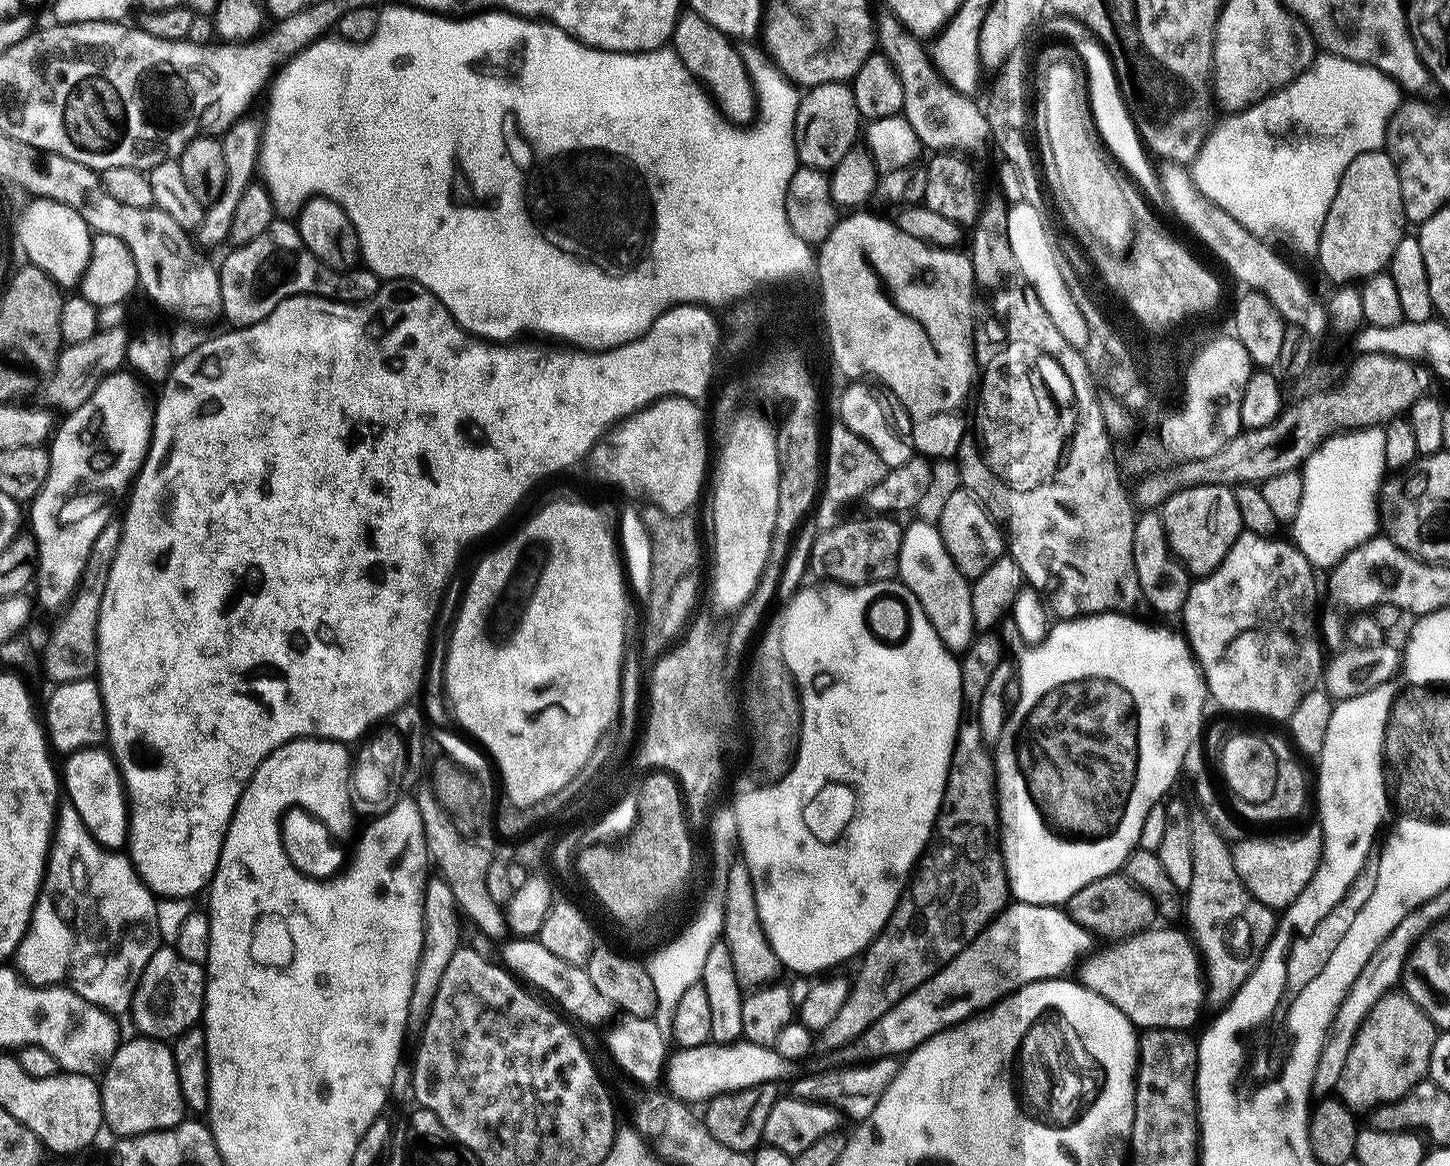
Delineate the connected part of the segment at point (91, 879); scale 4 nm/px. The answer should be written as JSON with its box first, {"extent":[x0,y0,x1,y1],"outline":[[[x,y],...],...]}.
{"extent":[14,803,162,1014],"outline":[[[61,803],[58,808],[56,827],[52,833],[52,846],[48,849],[48,867],[44,870],[44,880],[40,884],[40,893],[32,911],[32,920],[28,924],[28,929],[22,938],[22,942],[16,947],[14,953],[15,967],[21,977],[29,984],[56,986],[66,981],[67,987],[73,988],[78,995],[86,997],[87,1000],[92,1001],[93,1004],[104,1009],[104,1011],[113,1014],[119,1014],[119,1012],[127,1013],[132,1006],[132,995],[138,986],[138,978],[142,978],[142,970],[146,970],[146,962],[150,962],[150,958],[162,946],[158,928],[157,901],[157,897],[144,885],[144,881],[136,873],[136,867],[132,865],[131,859],[119,851],[104,848],[92,837],[90,830],[82,822],[78,810],[74,810],[74,806],[70,803]]]}

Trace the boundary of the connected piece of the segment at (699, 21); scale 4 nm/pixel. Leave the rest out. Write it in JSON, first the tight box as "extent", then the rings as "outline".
{"extent":[670,10,758,126],"outline":[[[684,10],[676,19],[670,47],[678,54],[682,66],[686,66],[693,80],[703,85],[726,121],[736,126],[748,126],[757,119],[758,105],[749,65],[744,65],[744,60],[736,49],[739,47],[729,37],[723,36],[718,29],[710,26],[710,22],[706,22],[706,18],[702,18],[698,13]]]}

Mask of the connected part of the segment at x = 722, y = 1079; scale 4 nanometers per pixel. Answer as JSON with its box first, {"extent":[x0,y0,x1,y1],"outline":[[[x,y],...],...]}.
{"extent":[666,1042,786,1102],"outline":[[[709,1042],[697,1048],[681,1048],[673,1051],[666,1060],[667,1091],[677,1100],[707,1102],[723,1092],[737,1092],[743,1088],[755,1088],[757,1084],[779,1081],[786,1062],[776,1053],[775,1047],[763,1048],[757,1044],[737,1042],[718,1045]]]}

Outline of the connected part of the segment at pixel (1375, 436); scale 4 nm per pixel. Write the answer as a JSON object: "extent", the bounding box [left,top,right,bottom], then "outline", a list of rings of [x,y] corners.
{"extent":[1290,426,1388,569],"outline":[[[1375,426],[1329,436],[1302,465],[1302,506],[1290,521],[1291,539],[1313,569],[1333,569],[1348,552],[1377,535],[1378,493],[1388,463],[1386,434],[1383,427]]]}

